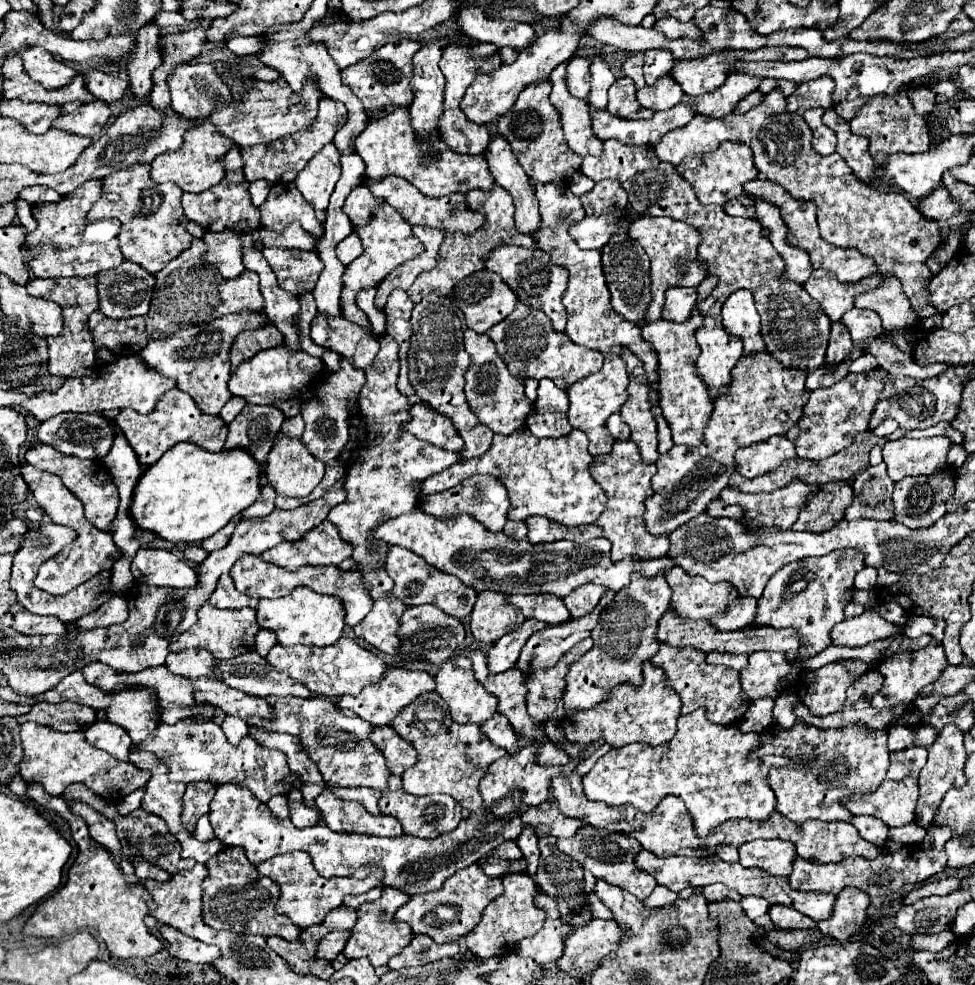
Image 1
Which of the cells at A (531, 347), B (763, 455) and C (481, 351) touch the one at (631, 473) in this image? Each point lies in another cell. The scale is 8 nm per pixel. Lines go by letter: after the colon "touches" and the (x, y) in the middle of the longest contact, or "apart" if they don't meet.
A: apart
B: apart
C: apart

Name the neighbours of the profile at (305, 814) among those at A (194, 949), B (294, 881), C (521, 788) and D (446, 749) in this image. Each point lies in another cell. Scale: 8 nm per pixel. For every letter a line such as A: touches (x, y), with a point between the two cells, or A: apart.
A: apart
B: apart
C: touches (301, 828)
D: apart

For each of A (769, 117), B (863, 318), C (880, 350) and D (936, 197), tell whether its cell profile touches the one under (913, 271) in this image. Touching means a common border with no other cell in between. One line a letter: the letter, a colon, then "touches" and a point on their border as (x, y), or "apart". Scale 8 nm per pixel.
A: touches (905, 263)
B: apart
C: apart
D: apart

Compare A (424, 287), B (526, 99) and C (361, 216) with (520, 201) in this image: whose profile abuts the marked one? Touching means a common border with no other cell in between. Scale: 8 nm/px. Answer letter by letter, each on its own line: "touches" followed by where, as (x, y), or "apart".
A: touches (514, 211)
B: touches (515, 156)
C: apart

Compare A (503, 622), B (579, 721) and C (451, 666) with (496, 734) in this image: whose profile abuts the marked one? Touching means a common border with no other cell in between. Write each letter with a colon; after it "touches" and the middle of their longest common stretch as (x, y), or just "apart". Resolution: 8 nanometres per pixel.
A: apart
B: apart
C: touches (488, 718)

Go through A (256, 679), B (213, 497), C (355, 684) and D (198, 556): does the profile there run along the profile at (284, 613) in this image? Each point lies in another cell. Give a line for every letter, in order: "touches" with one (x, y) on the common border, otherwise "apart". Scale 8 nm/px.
A: apart
B: apart
C: touches (309, 645)
D: apart

